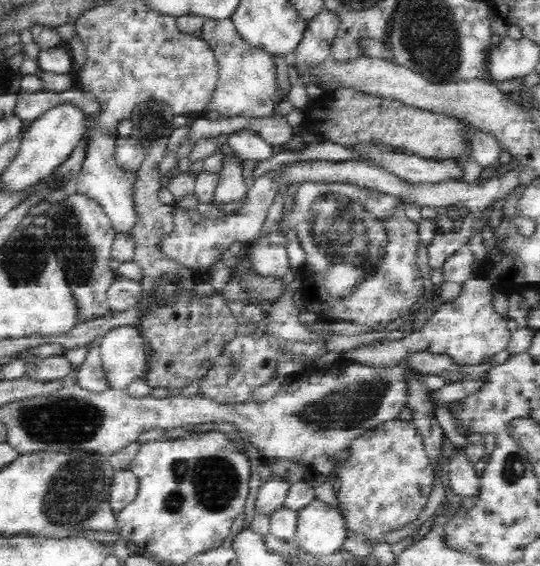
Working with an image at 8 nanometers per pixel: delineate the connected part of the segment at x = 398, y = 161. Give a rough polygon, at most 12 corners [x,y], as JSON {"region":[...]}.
{"region":[[388,142],[343,146],[410,186],[461,181],[455,160],[427,159]]}

